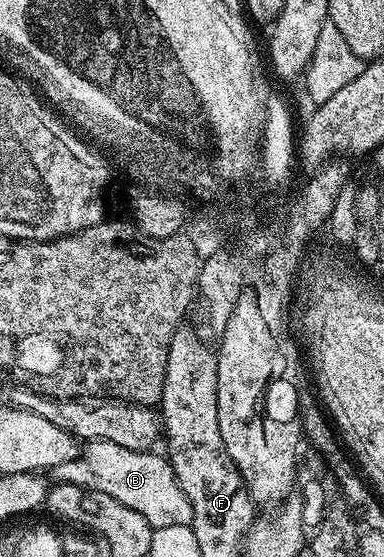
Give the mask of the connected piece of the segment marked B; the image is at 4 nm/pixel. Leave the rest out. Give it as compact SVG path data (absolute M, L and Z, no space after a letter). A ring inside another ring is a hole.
M105 440L90 441L82 448L80 456L83 465L95 465L95 469L87 469L87 481L79 477L79 486L111 495L138 514L145 515L146 521L155 530L190 525L192 508L189 499L176 481L171 462L166 456L157 454L155 451L135 452ZM91 473L99 473L99 477L91 477Z

